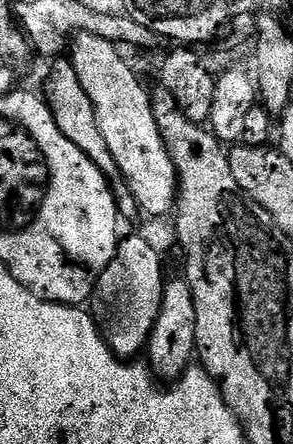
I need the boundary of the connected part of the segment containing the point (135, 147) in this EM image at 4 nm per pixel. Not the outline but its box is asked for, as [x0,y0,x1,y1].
[71,33,179,217]

